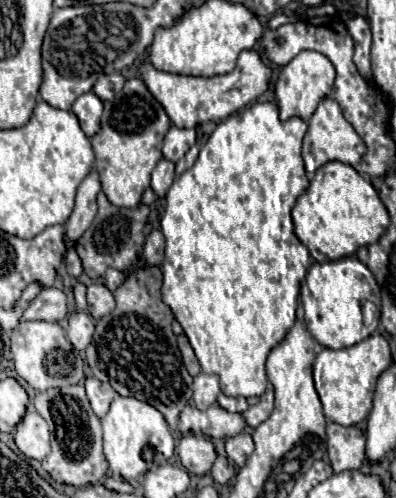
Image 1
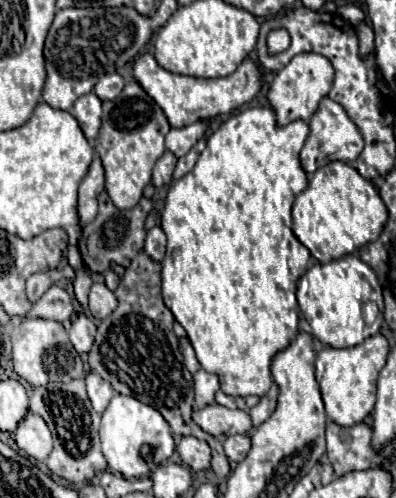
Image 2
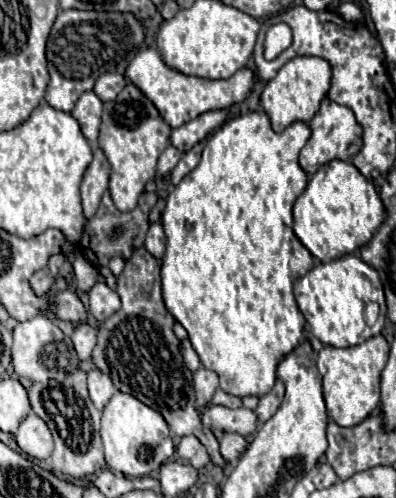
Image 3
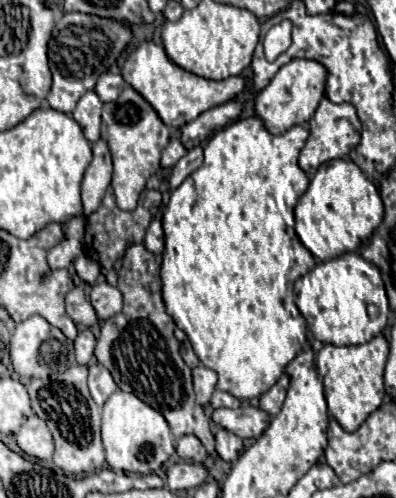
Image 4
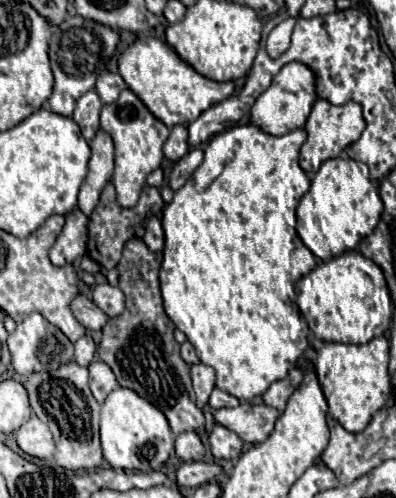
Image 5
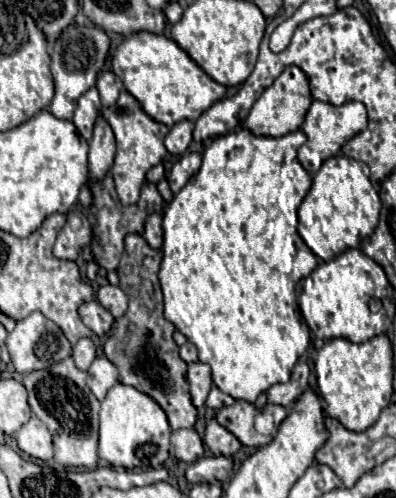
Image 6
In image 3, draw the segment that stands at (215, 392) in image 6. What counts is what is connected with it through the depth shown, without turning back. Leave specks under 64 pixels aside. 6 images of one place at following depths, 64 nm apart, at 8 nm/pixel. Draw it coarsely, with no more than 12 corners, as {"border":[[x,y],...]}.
{"border":[[216,390],[212,404],[226,408],[240,408],[238,396]]}

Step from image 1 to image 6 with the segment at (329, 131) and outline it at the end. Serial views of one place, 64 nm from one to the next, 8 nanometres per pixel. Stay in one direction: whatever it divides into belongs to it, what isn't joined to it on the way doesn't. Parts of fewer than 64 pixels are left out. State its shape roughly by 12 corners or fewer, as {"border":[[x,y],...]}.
{"border":[[314,100],[298,160],[310,176],[368,124],[360,102]]}

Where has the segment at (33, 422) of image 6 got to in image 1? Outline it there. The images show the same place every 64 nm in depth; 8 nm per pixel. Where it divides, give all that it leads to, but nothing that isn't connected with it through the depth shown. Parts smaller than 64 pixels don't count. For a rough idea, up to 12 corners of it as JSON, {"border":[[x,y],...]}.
{"border":[[28,404],[14,442],[26,458],[50,452],[48,424]]}

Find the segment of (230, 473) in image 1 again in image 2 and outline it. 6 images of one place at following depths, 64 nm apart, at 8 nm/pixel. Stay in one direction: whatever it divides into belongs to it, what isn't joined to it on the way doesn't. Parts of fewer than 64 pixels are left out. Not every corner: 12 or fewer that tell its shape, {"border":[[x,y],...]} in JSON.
{"border":[[140,252],[100,320],[92,372],[156,408],[174,434],[196,428],[192,374],[160,296],[160,262]]}

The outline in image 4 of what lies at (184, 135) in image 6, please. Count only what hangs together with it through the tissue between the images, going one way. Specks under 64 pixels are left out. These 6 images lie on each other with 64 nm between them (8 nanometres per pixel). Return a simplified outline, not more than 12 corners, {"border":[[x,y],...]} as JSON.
{"border":[[174,130],[162,152],[160,166],[172,168],[186,148]]}

